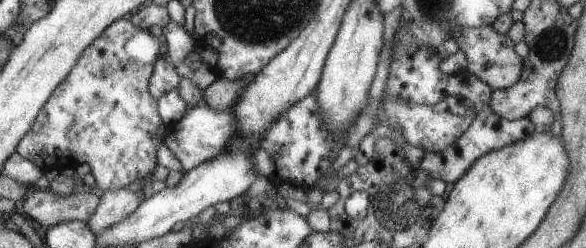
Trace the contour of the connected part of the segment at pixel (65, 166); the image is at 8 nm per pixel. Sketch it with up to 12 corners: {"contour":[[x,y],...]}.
{"contour":[[114,20],[17,143],[103,192],[145,178],[163,47]]}

